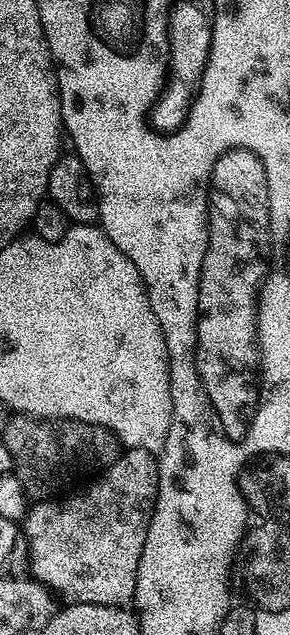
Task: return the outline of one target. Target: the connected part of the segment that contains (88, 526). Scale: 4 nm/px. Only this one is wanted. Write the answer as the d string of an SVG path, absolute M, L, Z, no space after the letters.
M126 448L120 459L104 470L103 475L90 480L90 485L82 493L74 497L41 499L49 501L39 502L34 509L32 506L23 518L23 537L29 540L27 558L33 572L30 573L32 580L40 582L60 600L62 597L62 602L71 605L128 606L133 599L139 559L143 555L147 527L157 502L157 462L154 454Z

